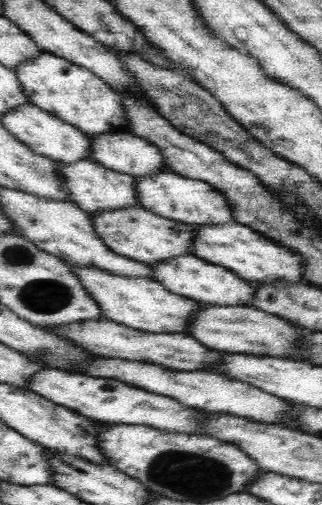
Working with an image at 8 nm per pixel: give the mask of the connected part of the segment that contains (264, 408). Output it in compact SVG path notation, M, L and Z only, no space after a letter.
M99 357L91 361L87 375L102 378L115 378L127 385L160 396L176 399L179 403L197 408L205 413L227 413L234 418L245 418L258 424L282 426L287 430L299 431L299 417L295 417L292 404L245 382L227 378L225 375L206 374L205 372L174 372L157 364L115 360Z

